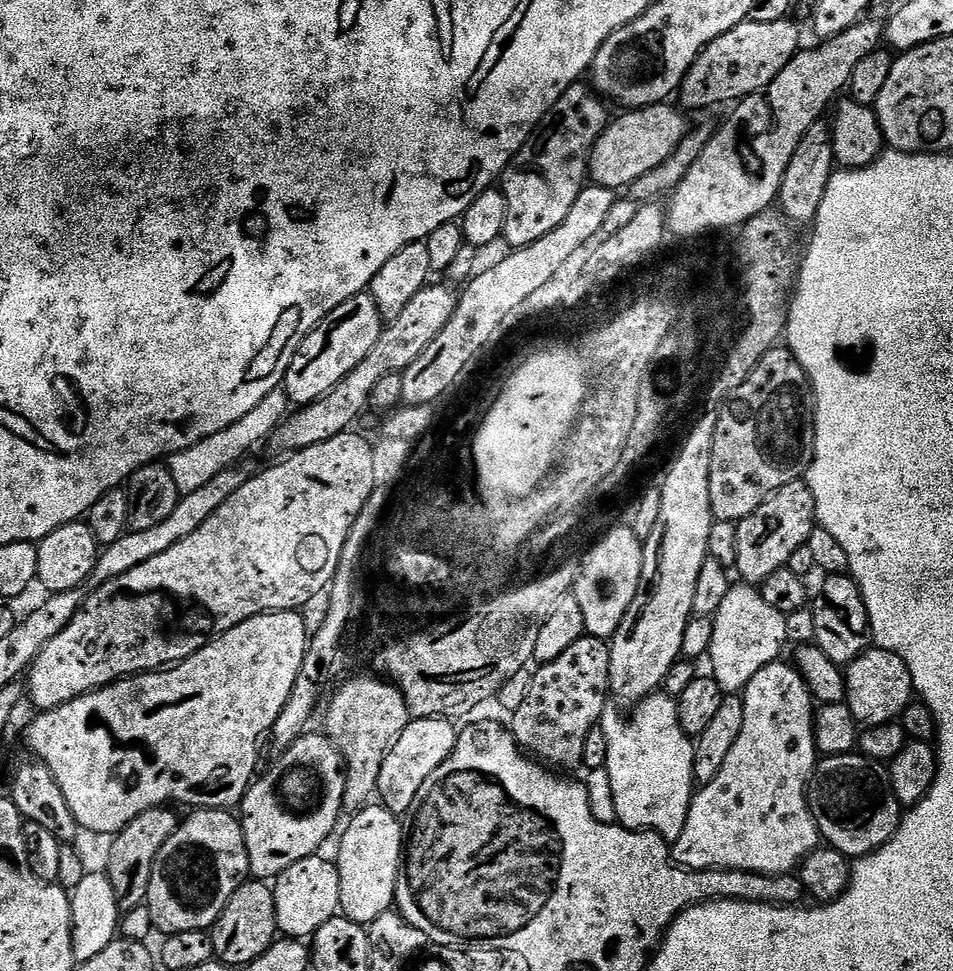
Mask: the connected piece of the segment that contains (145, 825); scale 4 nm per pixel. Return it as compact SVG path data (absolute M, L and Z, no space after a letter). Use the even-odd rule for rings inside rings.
M168 806L146 810L146 814L138 814L134 822L116 833L106 875L121 913L128 913L147 901L150 874L158 850L166 846L166 838L170 838L170 834L174 834L178 827L178 816L176 820L172 811Z

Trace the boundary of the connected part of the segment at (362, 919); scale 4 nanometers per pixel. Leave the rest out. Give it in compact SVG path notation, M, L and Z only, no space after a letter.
M369 806L349 819L346 834L334 858L338 870L340 912L347 920L365 926L386 914L396 902L396 883L406 851L406 832L400 829L401 817L383 806Z

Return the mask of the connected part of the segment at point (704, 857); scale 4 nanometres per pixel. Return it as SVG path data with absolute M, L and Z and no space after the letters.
M784 663L758 670L744 687L746 718L742 734L738 734L738 742L734 742L714 782L703 785L693 795L686 826L671 845L670 855L679 867L694 872L727 870L782 876L795 873L801 862L821 847L822 837L808 806L808 789L818 759L812 691L800 677L800 671L791 663Z

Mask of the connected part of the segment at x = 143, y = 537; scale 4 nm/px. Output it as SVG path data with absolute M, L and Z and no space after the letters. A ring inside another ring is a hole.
M244 466L222 470L222 474L216 475L211 482L206 482L206 486L193 492L183 493L174 514L170 514L166 522L152 527L151 530L125 532L122 538L118 538L118 542L107 545L101 551L98 562L94 566L94 574L89 578L87 587L92 590L101 588L106 582L126 574L126 570L134 570L134 566L142 566L142 562L150 562L150 558L158 558L158 554L170 550L170 546L182 542L182 538L190 538L190 534L194 534L194 530L198 530L198 526L202 526L202 522L206 522L206 518L210 518L210 514L214 514L214 510L218 510L218 506L222 506L226 498L230 498L230 494L238 494L238 490L246 486L249 475L249 469L244 469Z

